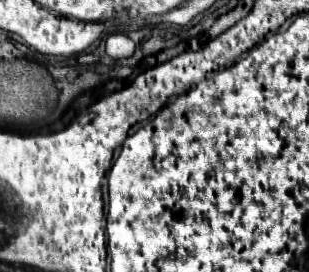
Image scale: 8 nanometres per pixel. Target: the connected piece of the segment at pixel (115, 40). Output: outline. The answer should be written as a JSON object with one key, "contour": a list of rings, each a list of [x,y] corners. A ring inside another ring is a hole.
{"contour":[[[111,35],[107,39],[107,55],[111,59],[125,59],[131,57],[135,51],[135,43],[125,35]]]}

